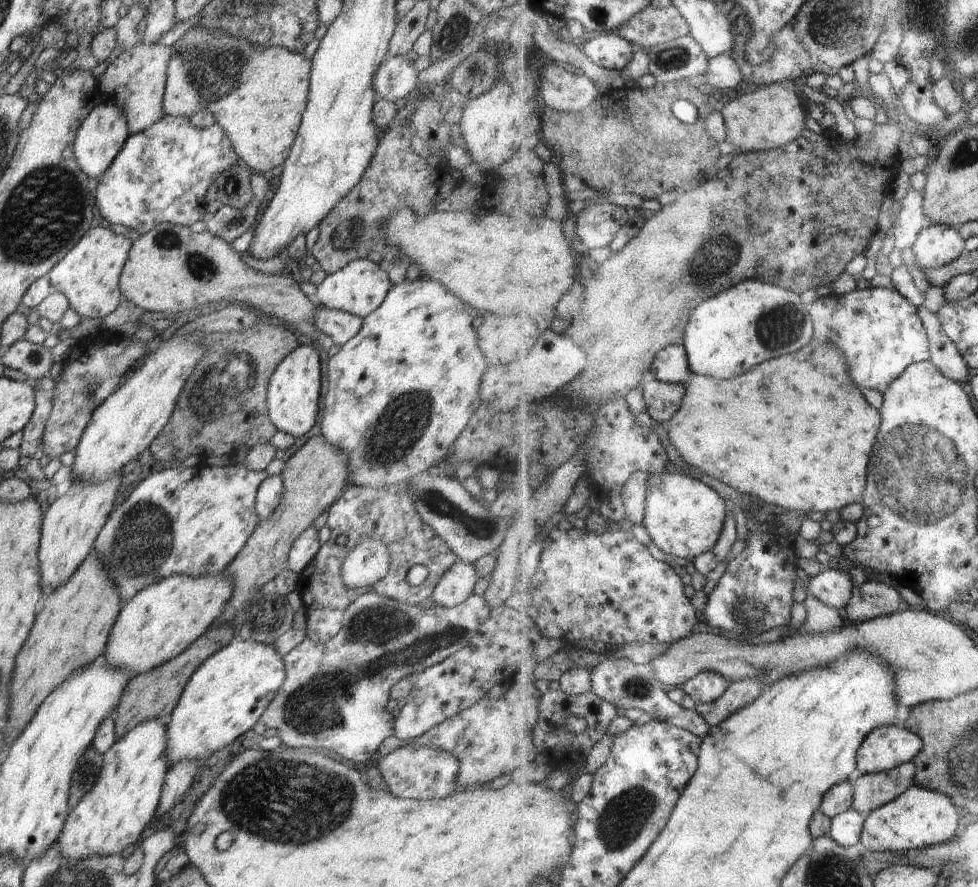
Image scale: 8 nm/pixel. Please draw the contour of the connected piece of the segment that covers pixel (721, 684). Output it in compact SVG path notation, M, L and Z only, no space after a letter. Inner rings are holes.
M701 672L695 679L685 684L685 691L697 704L713 703L720 700L731 685L728 677L719 672Z

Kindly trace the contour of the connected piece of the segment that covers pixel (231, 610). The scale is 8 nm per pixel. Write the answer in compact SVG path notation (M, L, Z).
M318 434L310 438L300 450L289 458L281 476L284 490L280 504L277 504L272 516L259 520L254 532L248 537L248 542L244 544L244 548L226 567L226 576L232 578L234 590L220 616L209 624L207 630L218 628L222 624L240 623L246 604L250 604L252 598L262 590L264 584L274 580L280 572L287 568L290 549L300 534L308 530L314 520L331 504L334 504L334 501L338 500L343 493L347 485L348 458L344 456L344 452L340 452L340 448L328 444L322 438L322 434Z

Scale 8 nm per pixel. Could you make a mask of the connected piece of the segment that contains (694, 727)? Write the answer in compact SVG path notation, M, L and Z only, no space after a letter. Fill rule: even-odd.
M610 656L608 660L604 660L602 664L596 666L592 670L594 692L599 694L604 700L619 706L619 708L640 708L650 712L654 719L669 722L677 727L685 727L698 734L704 739L710 734L711 726L706 719L700 714L698 709L680 710L677 702L674 702L666 690L658 672L654 670L654 666L640 665L626 658L615 658Z

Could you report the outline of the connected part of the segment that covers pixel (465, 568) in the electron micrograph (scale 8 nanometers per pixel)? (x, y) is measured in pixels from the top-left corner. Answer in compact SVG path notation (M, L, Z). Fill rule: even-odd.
M457 560L436 584L432 600L446 608L458 606L472 596L476 581L477 574L474 567L467 562Z

